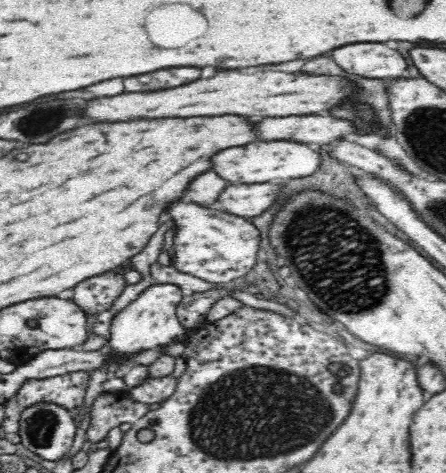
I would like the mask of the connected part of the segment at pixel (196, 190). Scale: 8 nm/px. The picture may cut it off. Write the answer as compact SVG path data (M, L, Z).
M204 172L204 176L198 176L190 186L192 188L188 188L188 192L184 194L186 200L200 208L216 208L214 204L218 204L220 194L224 194L230 182L216 172Z

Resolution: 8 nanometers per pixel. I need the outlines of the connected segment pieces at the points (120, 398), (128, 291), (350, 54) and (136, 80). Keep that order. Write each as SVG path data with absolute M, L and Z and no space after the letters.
M102 392L90 412L90 428L88 428L88 440L92 444L98 444L108 438L108 432L112 428L118 428L124 422L130 422L132 426L142 420L148 414L148 404L134 402L128 392Z
M170 218L168 222L164 222L164 224L158 228L158 232L152 236L152 240L144 246L144 250L132 258L132 270L136 270L136 272L142 274L142 276L138 276L140 280L138 280L136 284L124 288L124 292L114 300L114 304L112 304L108 310L102 310L102 312L98 312L98 316L94 316L92 326L90 326L90 332L92 332L94 336L100 336L100 338L104 338L104 340L108 342L108 340L110 340L110 330L112 330L112 320L114 320L114 316L120 314L120 312L122 312L124 308L128 308L130 304L134 304L134 302L144 294L144 290L148 290L150 286L156 284L156 280L150 276L150 266L152 266L154 262L158 262L158 256L160 256L160 252L162 252L160 248L164 246L164 234L166 234L170 228L176 228L176 222L174 222L172 218Z
M352 44L330 52L334 62L348 74L364 78L392 78L400 80L408 68L406 60L392 44Z
M170 68L144 76L132 76L122 80L126 92L154 92L164 88L176 88L200 78L200 68Z

